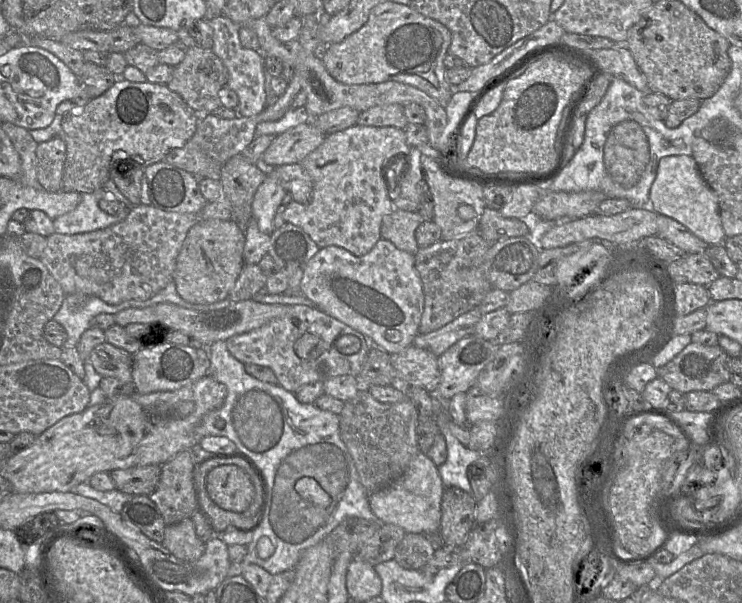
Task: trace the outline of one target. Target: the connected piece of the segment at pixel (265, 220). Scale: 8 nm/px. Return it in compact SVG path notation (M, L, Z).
M268 175L257 188L252 203L252 216L262 233L271 235L275 230L273 226L275 212L286 193L285 189Z

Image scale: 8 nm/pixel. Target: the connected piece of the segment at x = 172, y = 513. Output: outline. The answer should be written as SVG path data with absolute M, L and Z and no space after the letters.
M190 450L177 453L161 465L158 485L149 497L158 507L166 525L190 518L198 509L192 476L194 465Z

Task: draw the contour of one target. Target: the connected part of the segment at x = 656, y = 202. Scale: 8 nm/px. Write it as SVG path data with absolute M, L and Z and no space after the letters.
M665 156L659 161L657 175L650 189L650 208L681 223L707 245L723 244L726 238L718 197L701 176L692 156Z

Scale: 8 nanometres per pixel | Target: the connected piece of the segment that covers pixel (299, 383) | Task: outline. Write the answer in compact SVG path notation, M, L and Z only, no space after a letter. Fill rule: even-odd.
M303 304L285 305L284 315L249 332L231 336L225 342L235 359L244 365L255 364L272 369L278 384L292 393L311 382L325 382L341 375L357 377L369 351L363 334L320 309ZM307 333L317 335L324 342L324 352L313 360L303 360L294 351L297 339Z

